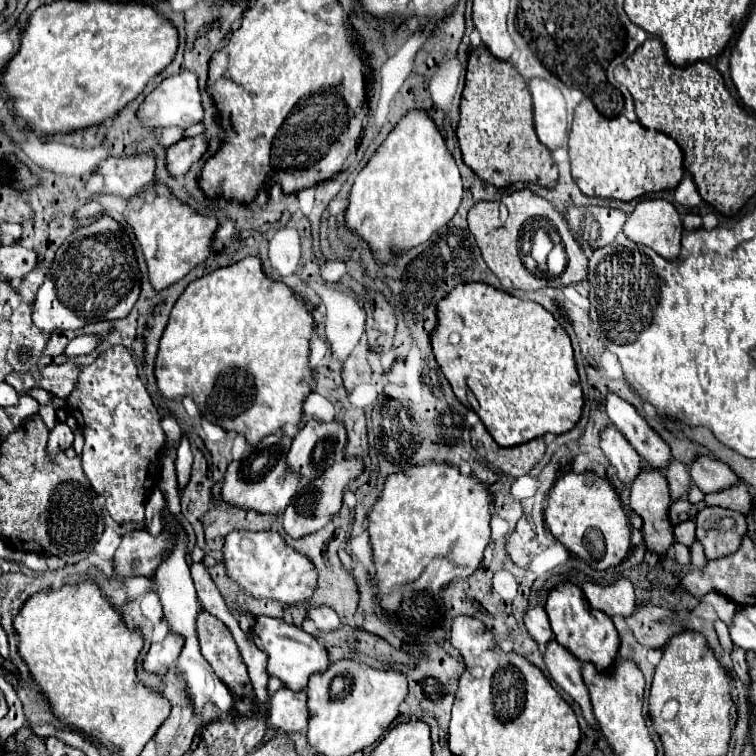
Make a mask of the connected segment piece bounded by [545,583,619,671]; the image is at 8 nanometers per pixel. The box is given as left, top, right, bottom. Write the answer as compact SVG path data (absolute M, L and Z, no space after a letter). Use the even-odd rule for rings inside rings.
M565 583L553 589L549 593L545 611L549 615L555 641L563 645L567 651L571 651L579 661L595 663L599 671L613 665L613 661L617 659L617 651L619 651L619 635L615 631L615 625L611 617L599 611L591 611L591 607L587 607L587 599L583 599L583 591L577 585Z

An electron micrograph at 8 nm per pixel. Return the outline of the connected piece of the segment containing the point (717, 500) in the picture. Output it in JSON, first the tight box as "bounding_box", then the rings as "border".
{"bounding_box":[705,481,755,515],"border":[[[741,481],[731,489],[725,489],[721,493],[709,493],[705,497],[707,505],[719,505],[719,507],[727,507],[733,511],[739,511],[743,515],[749,513],[749,509],[755,503],[755,495],[751,493],[751,489]]]}

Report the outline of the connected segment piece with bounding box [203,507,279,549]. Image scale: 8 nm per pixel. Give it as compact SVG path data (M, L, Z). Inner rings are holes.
M215 507L203 517L207 547L221 549L231 529L247 527L249 531L265 531L271 529L277 519L279 515L263 515L239 507Z

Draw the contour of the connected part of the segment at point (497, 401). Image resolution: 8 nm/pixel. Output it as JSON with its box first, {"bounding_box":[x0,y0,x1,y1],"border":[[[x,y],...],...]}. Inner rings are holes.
{"bounding_box":[433,283,585,445],"border":[[[485,283],[455,287],[439,303],[433,353],[457,399],[481,417],[499,445],[521,445],[545,433],[561,435],[581,419],[585,399],[571,339],[535,301],[523,301]]]}

